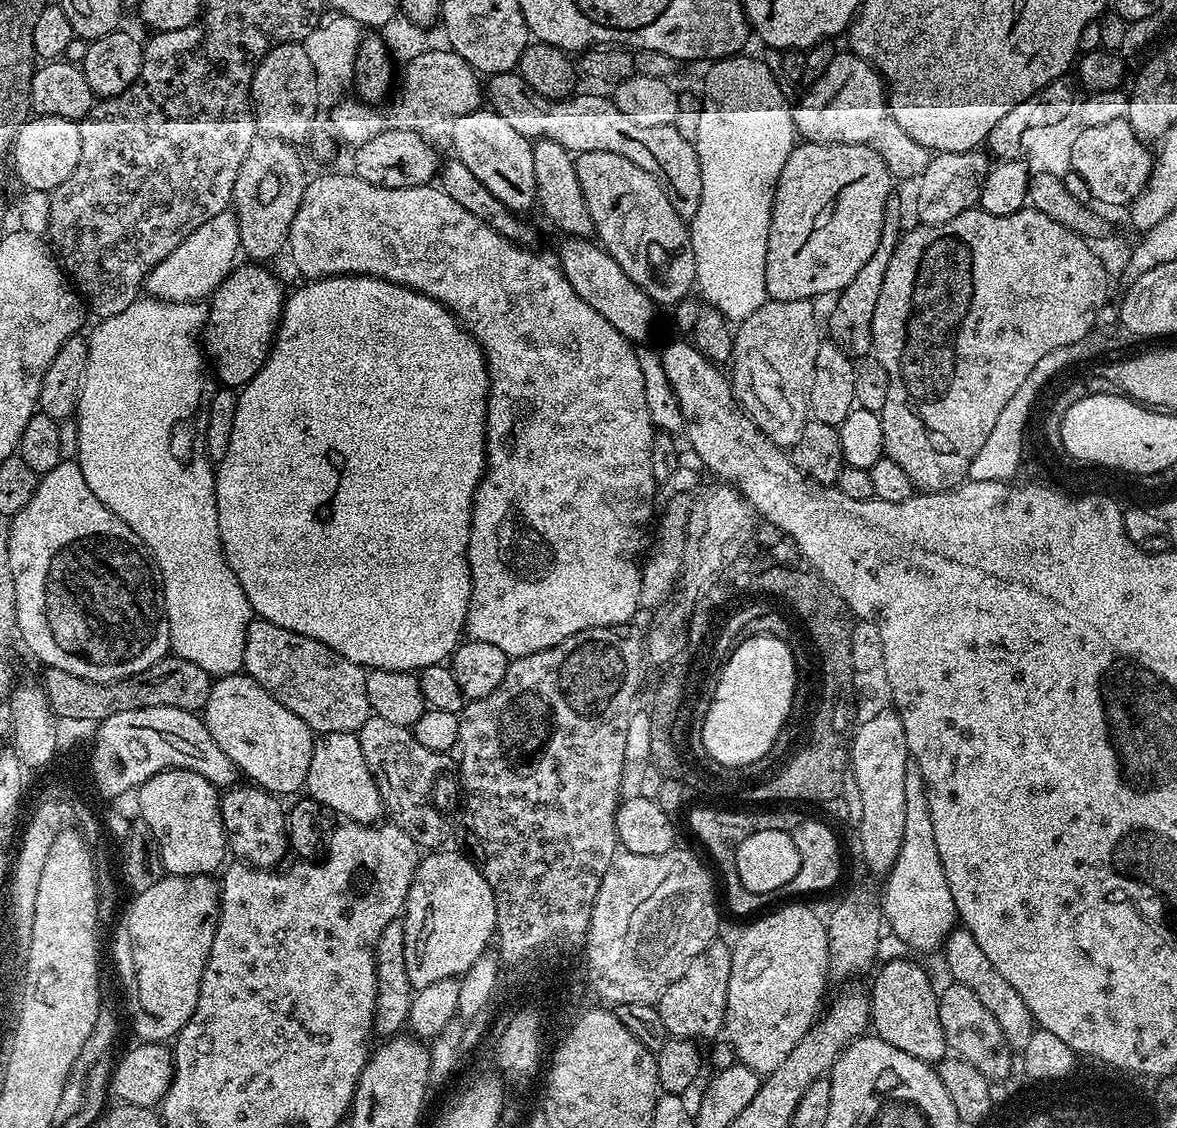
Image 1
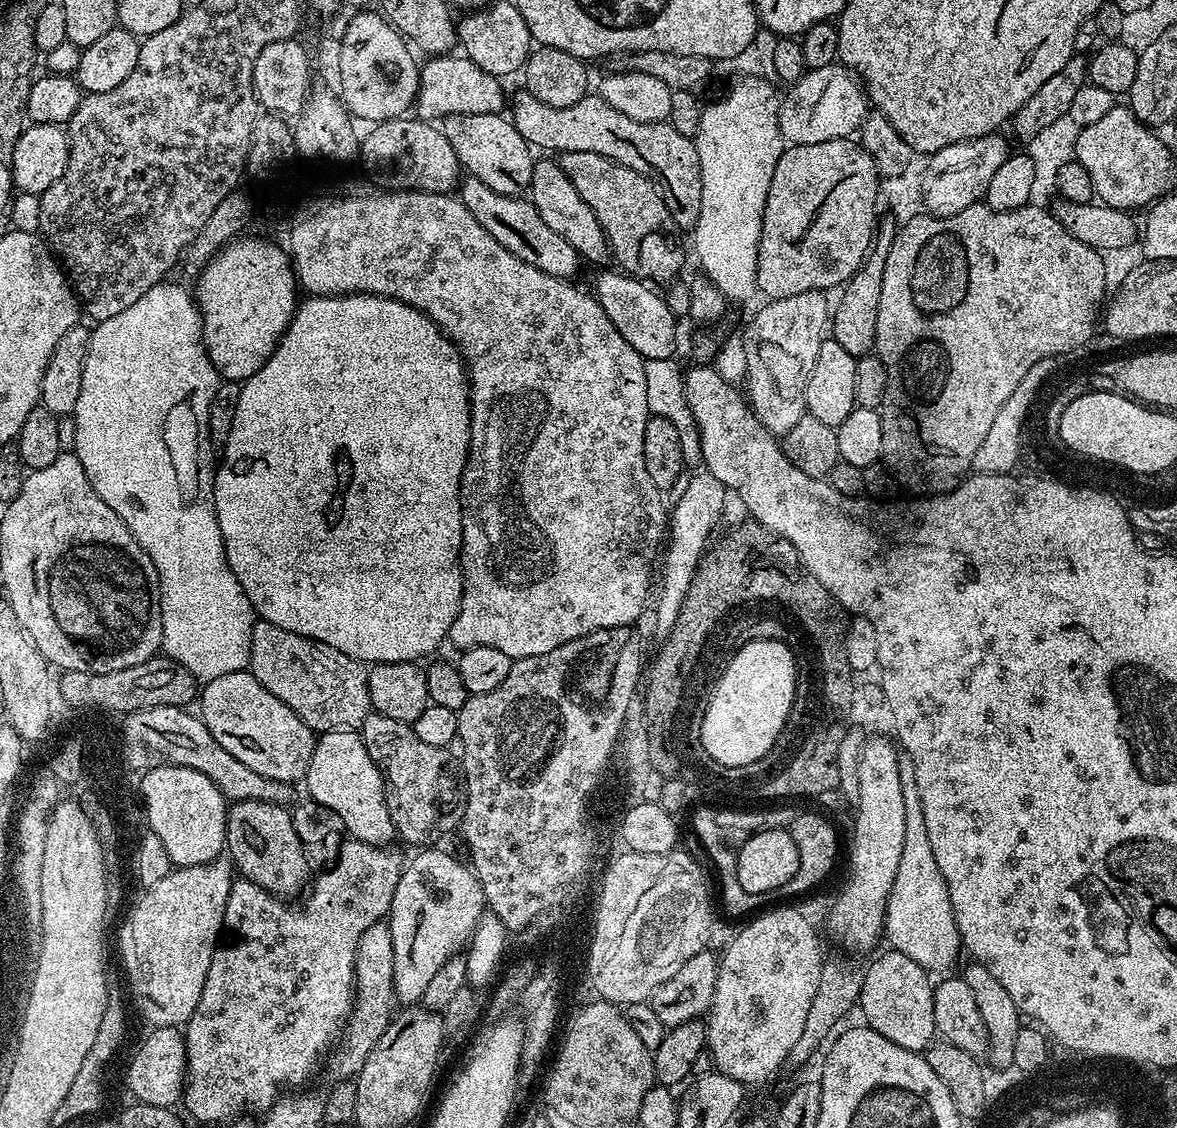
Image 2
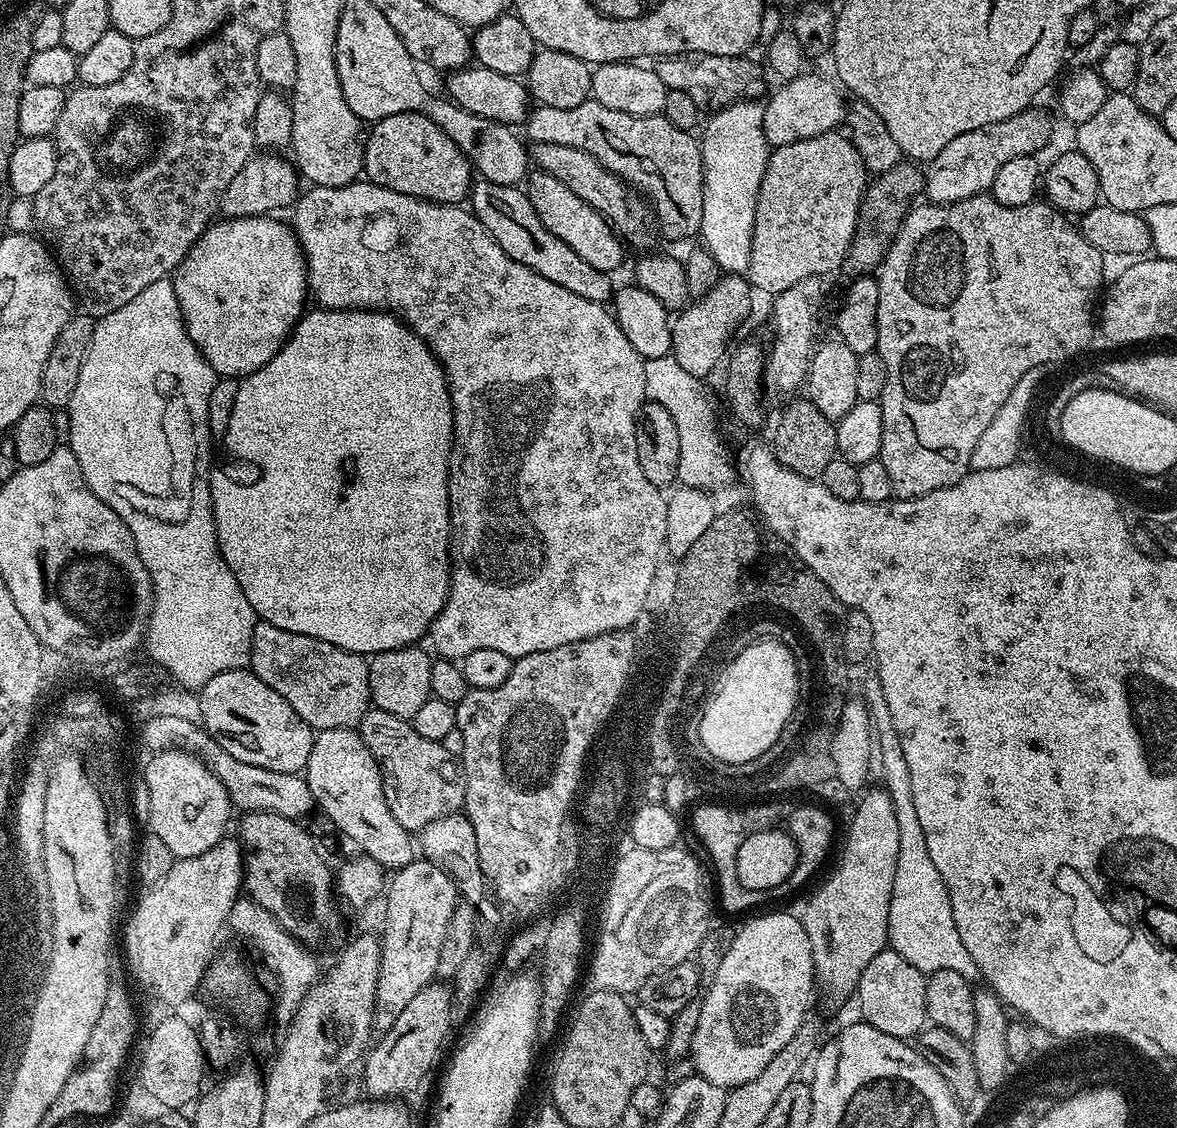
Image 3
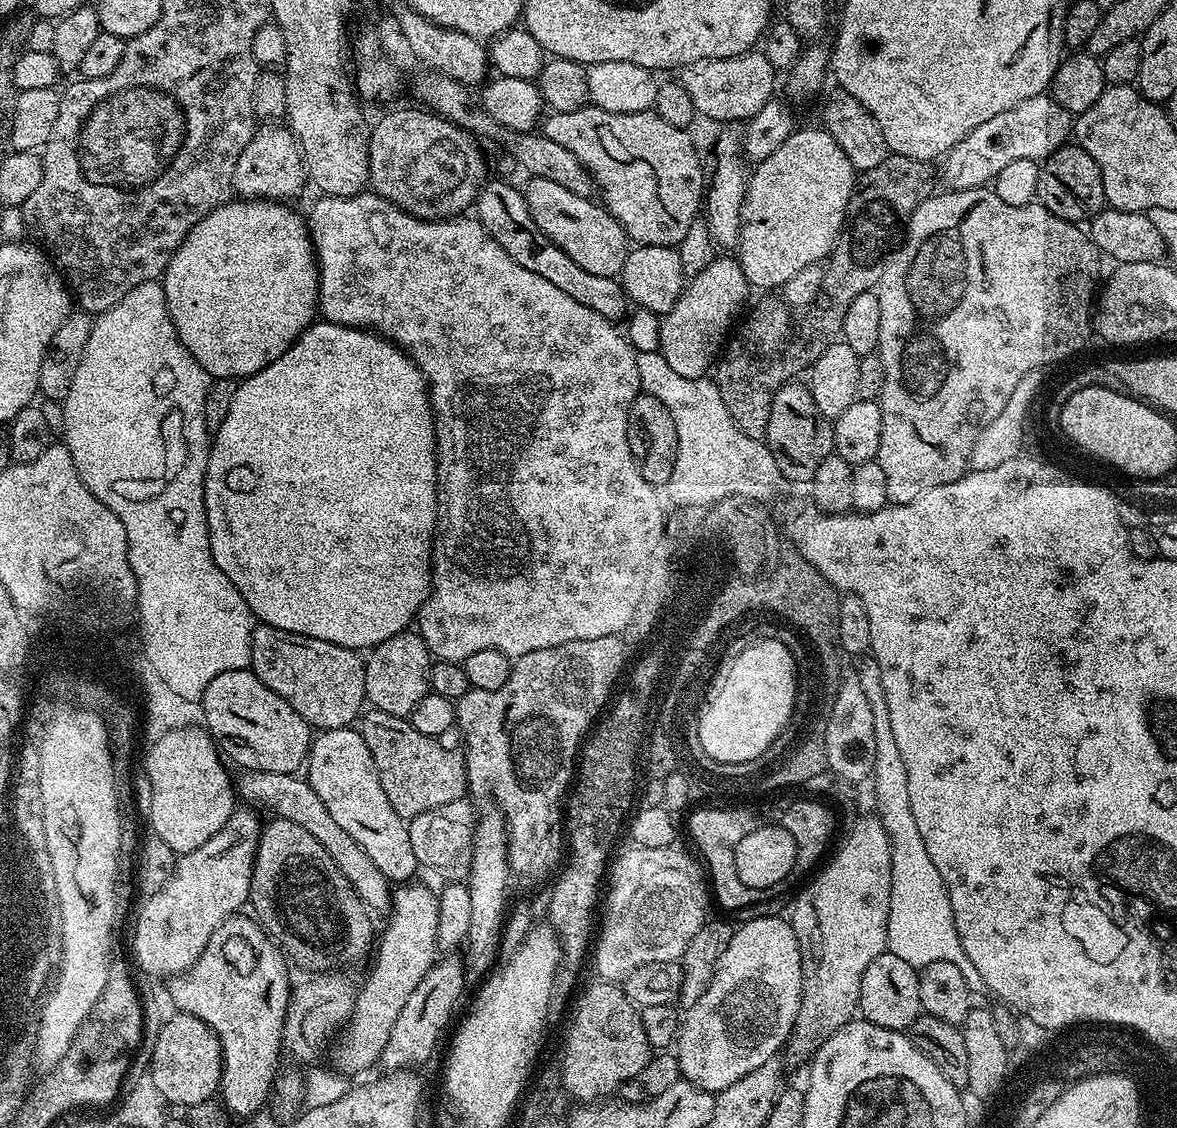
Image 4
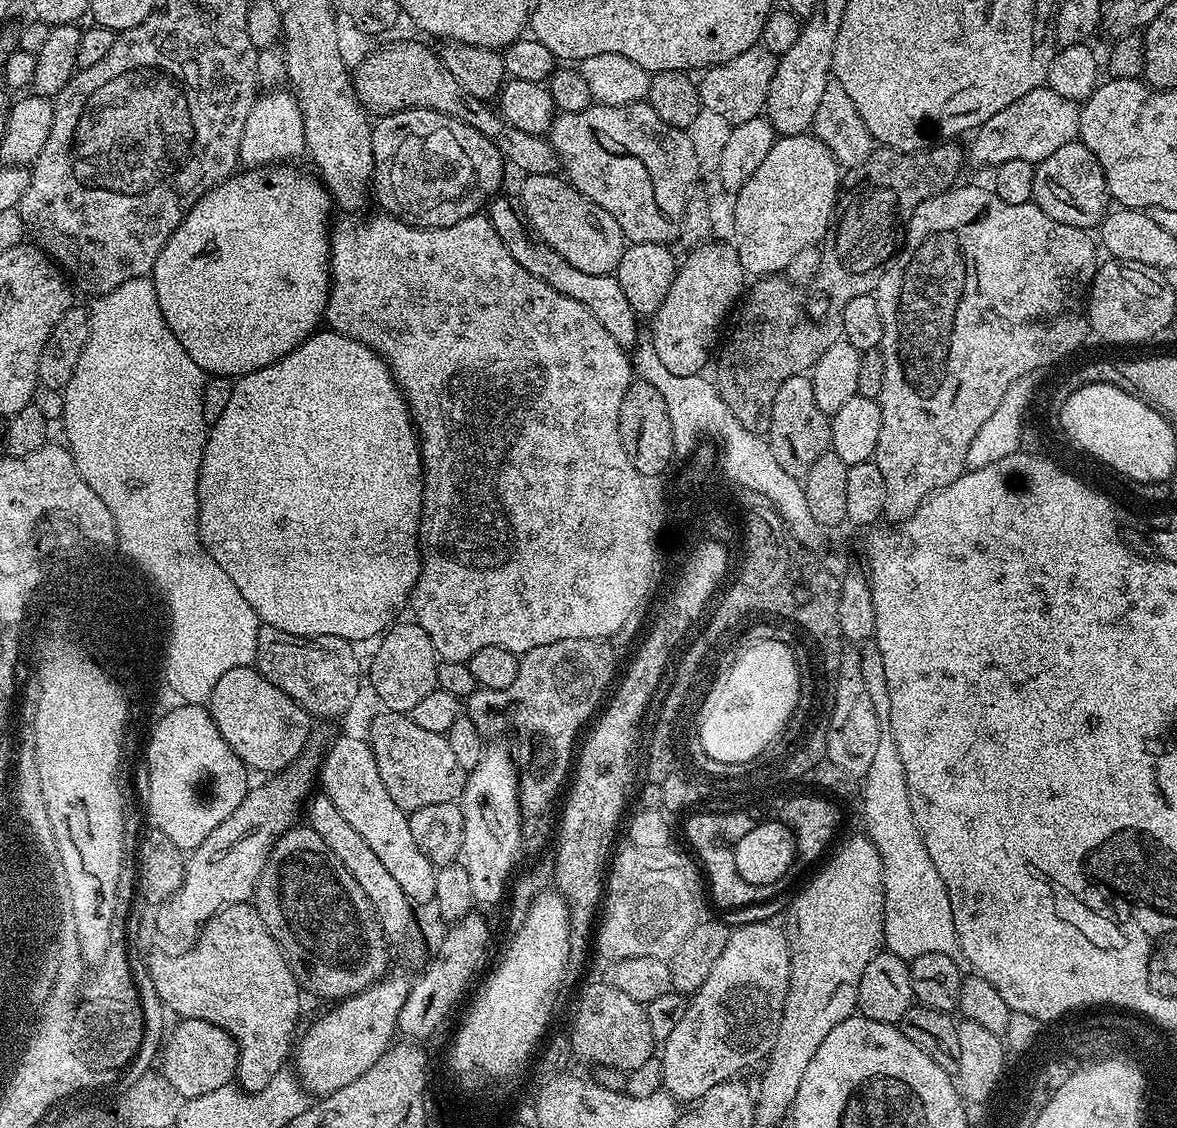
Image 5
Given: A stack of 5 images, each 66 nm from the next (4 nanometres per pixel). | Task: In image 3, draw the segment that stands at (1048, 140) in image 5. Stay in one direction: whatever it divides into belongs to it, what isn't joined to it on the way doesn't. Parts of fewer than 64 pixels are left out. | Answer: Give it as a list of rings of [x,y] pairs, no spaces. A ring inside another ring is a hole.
[[[1029,106],[1002,122],[970,130],[970,134],[958,134],[927,163],[924,170],[925,197],[931,203],[953,204],[987,193],[994,182],[994,174],[998,174],[1005,162],[1010,162],[1010,158],[1039,153],[1039,148],[1047,142],[1051,132],[1052,124],[1048,121],[1047,114],[1039,112],[1036,106]]]

